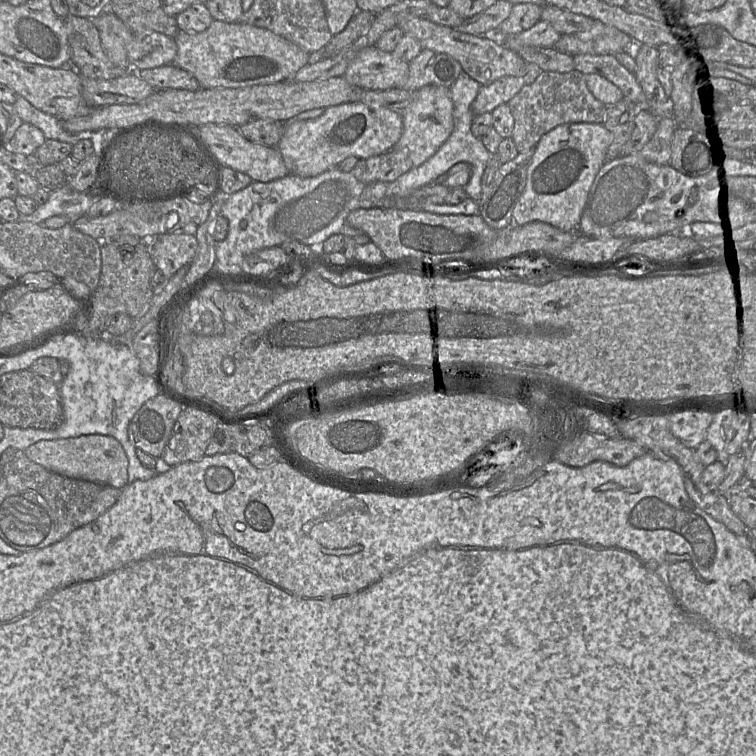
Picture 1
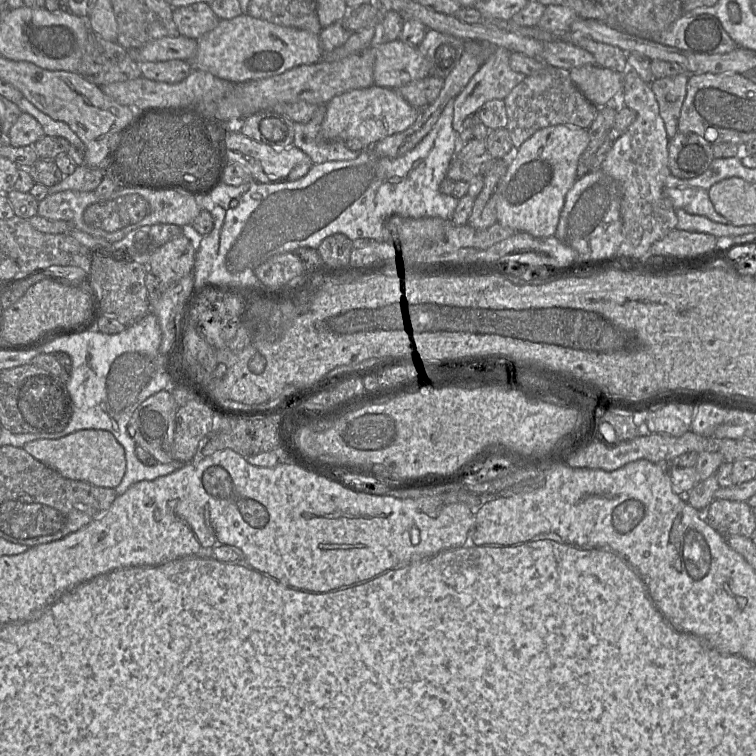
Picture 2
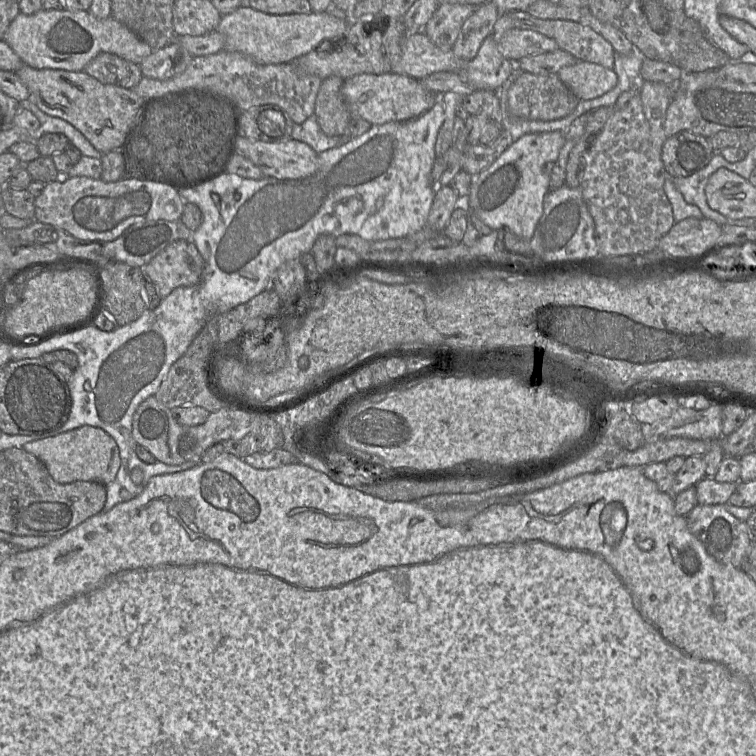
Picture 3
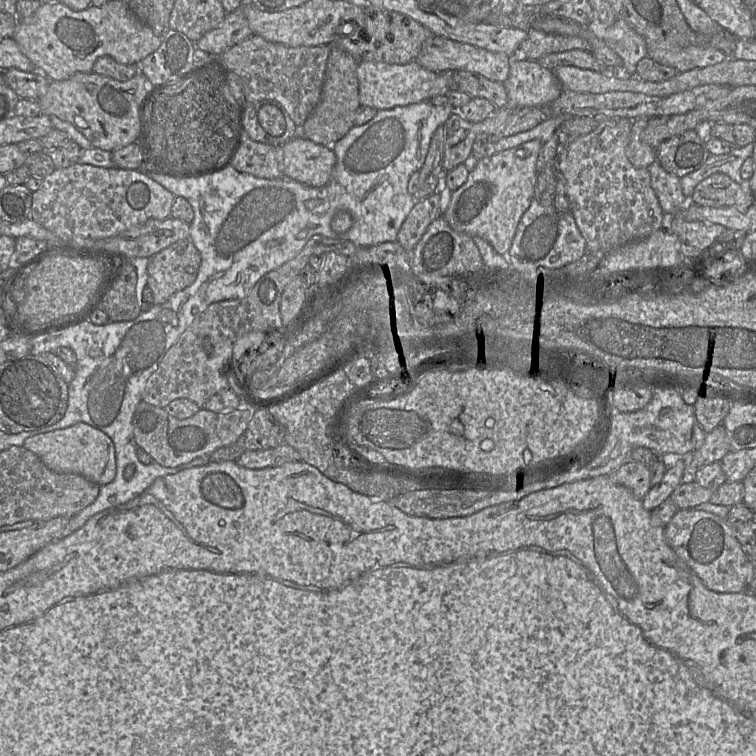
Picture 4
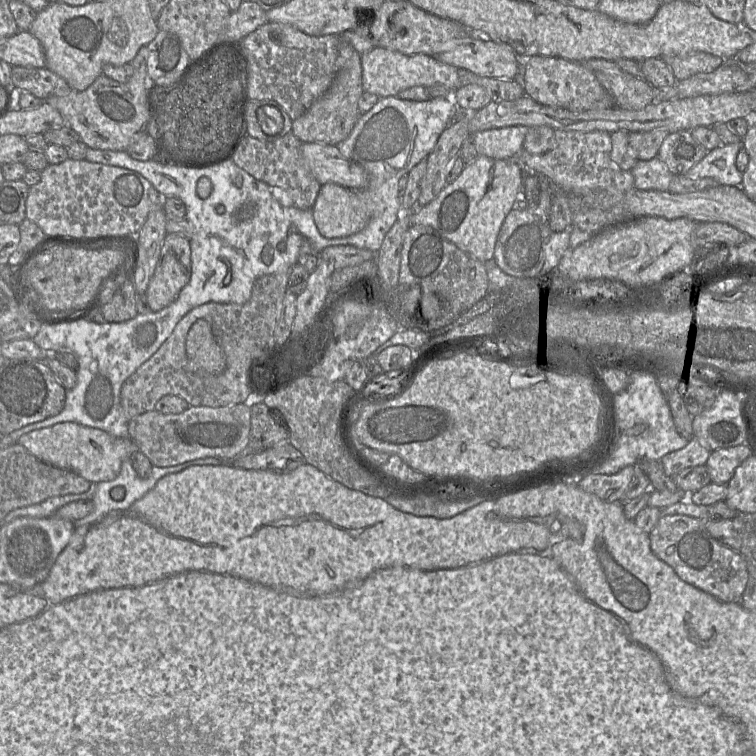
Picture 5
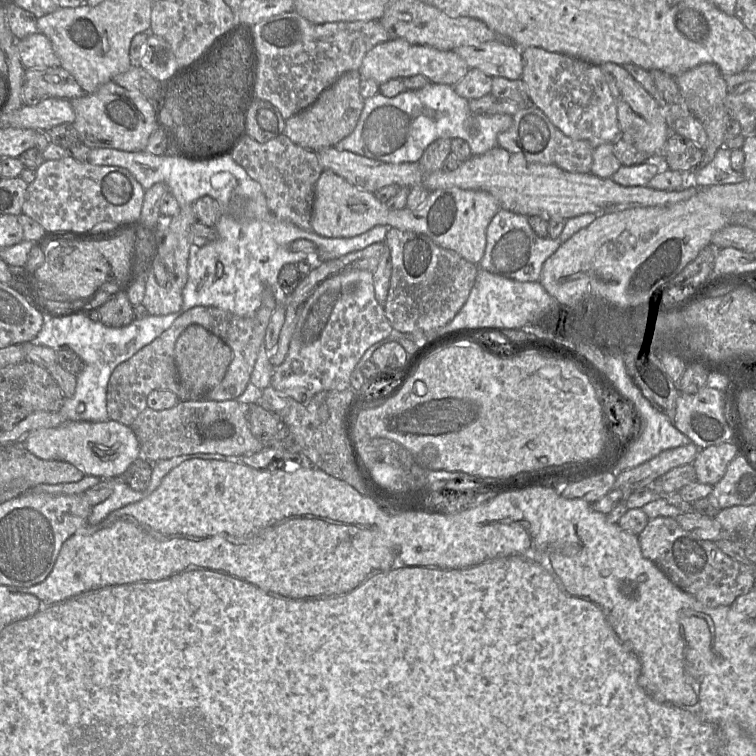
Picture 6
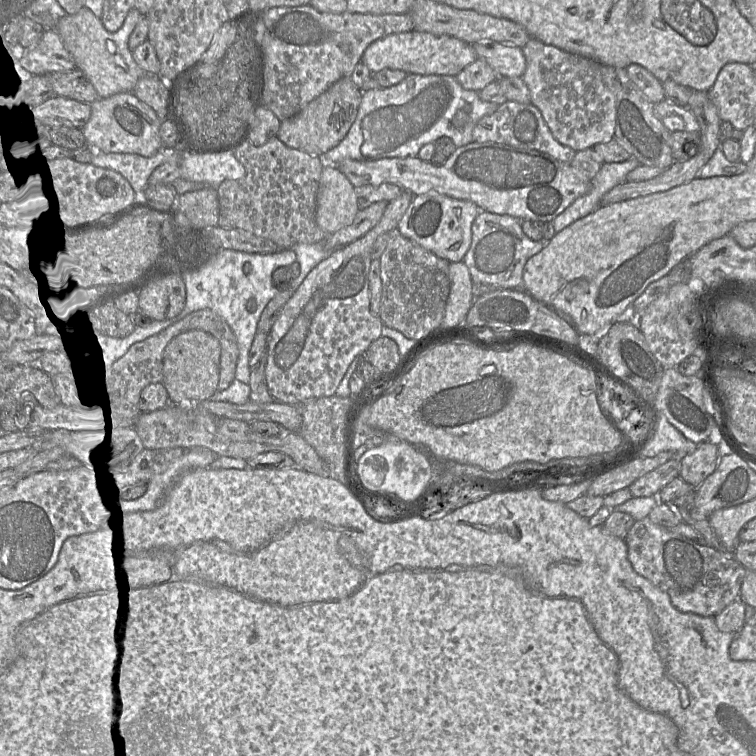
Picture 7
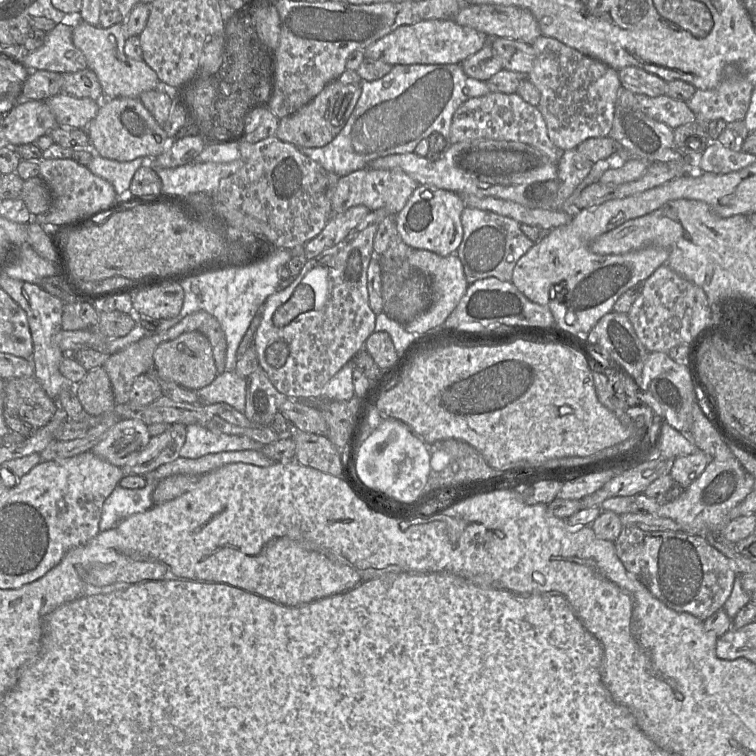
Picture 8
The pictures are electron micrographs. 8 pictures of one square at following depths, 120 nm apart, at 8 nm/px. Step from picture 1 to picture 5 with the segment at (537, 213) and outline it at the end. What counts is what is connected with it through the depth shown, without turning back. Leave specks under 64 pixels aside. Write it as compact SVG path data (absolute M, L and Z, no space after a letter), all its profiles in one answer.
M479 156L465 165L457 179L423 207L409 212L411 226L428 226L481 262L493 259L498 234L506 216L517 206L527 208L524 194L526 170L515 160Z

